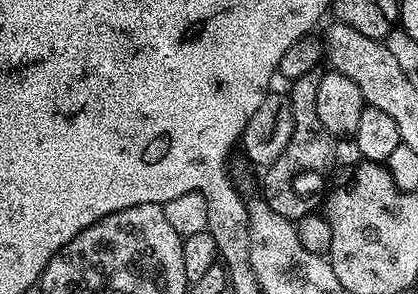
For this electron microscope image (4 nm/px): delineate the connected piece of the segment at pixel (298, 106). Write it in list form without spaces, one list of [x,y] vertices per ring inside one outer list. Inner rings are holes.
[[[316,69],[305,73],[305,77],[297,77],[290,84],[289,96],[293,111],[293,131],[285,151],[273,164],[269,164],[262,172],[263,191],[261,197],[273,209],[273,213],[281,213],[281,217],[292,221],[312,214],[311,203],[295,188],[295,182],[310,171],[327,171],[335,163],[336,136],[321,125],[321,117],[317,114],[317,88],[321,85],[323,71]]]

